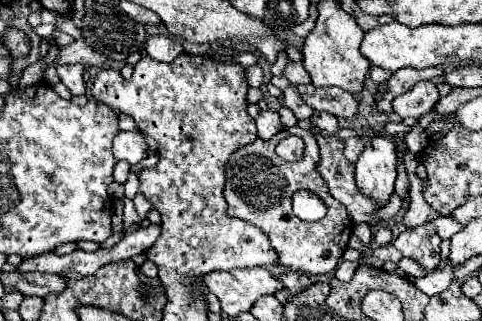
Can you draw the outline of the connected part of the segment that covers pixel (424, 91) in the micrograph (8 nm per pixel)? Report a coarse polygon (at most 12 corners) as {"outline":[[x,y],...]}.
{"outline":[[430,80],[396,96],[400,118],[420,118],[434,108],[438,88]]}

